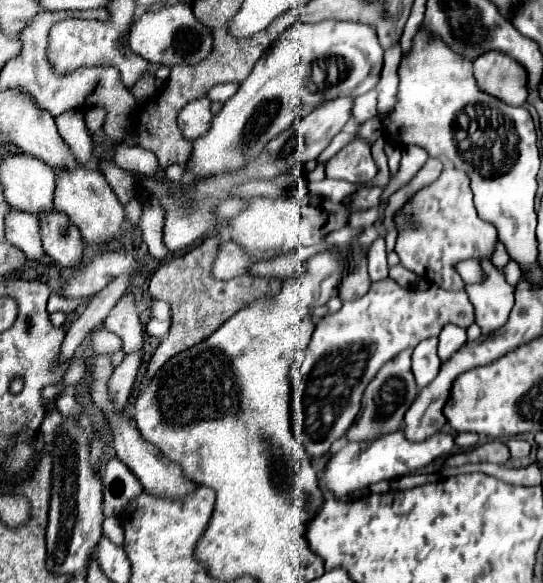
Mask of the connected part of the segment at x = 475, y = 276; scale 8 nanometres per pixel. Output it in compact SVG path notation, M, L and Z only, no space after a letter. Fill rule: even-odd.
M465 260L465 262L459 262L457 272L461 274L461 278L463 278L465 282L479 282L479 280L483 278L481 266L479 266L477 260Z

